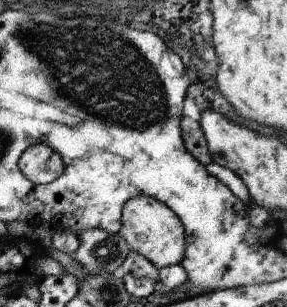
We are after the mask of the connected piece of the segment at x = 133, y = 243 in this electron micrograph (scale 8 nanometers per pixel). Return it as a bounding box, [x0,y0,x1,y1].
[119,196,185,270]

